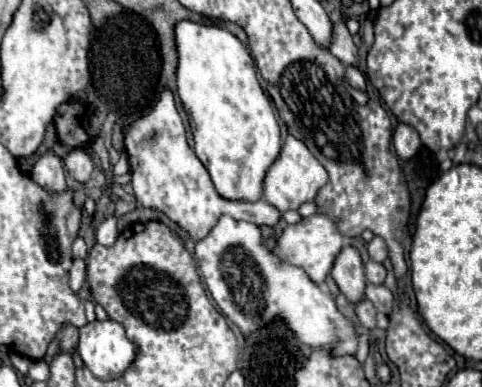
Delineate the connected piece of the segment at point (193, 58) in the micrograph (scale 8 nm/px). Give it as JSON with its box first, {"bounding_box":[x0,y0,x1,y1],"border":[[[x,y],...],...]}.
{"bounding_box":[174,20,282,200],"border":[[[180,20],[174,26],[174,40],[178,50],[178,96],[182,100],[186,116],[190,118],[188,122],[192,128],[194,152],[198,160],[210,172],[211,180],[220,196],[228,200],[260,200],[264,174],[280,154],[282,140],[272,104],[258,82],[256,64],[252,56],[232,32],[190,20]]]}

